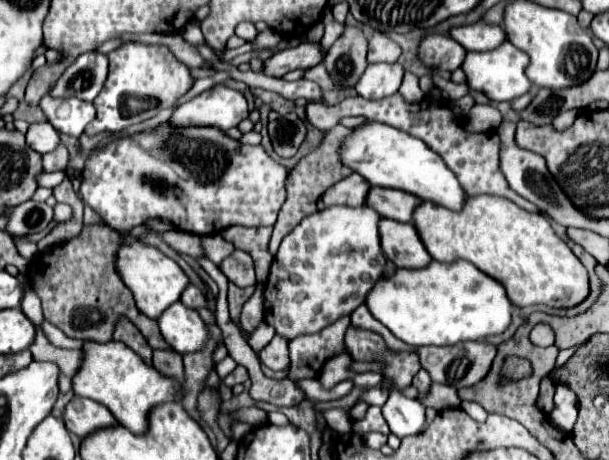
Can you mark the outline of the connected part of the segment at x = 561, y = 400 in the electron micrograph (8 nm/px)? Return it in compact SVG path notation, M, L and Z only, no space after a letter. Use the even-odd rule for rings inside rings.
M557 385L555 391L555 409L551 411L551 423L559 429L569 433L577 421L577 397L575 393L565 387L565 385Z

